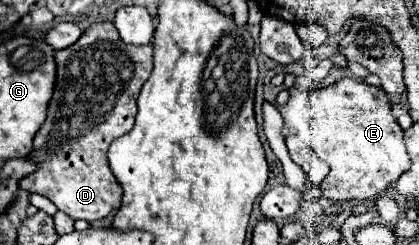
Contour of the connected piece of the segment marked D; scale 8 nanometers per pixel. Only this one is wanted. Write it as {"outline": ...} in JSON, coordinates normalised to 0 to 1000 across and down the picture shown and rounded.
{"outline":[[[229,98],[191,147],[172,196],[153,196],[153,212],[134,212],[138,261],[138,335],[124,424],[115,433],[115,482],[100,506],[95,539],[81,571],[76,645],[95,653],[95,686],[81,718],[62,718],[53,735],[53,767],[76,792],[100,792],[119,808],[138,857],[158,865],[177,898],[200,890],[210,906],[239,898],[258,882],[267,857],[286,849],[291,824],[291,759],[267,710],[253,620],[282,555],[296,555],[320,514],[325,473],[325,400],[334,384],[339,343],[353,327],[363,294],[363,180],[348,188],[310,188],[296,180],[272,114],[272,98]]]}

